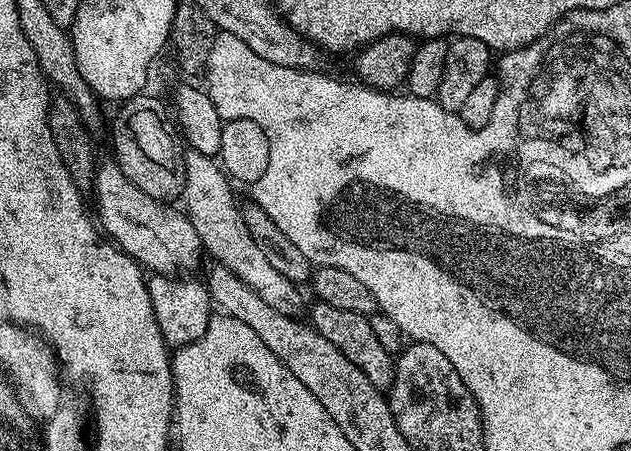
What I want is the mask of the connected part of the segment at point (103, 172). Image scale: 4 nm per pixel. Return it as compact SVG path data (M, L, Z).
M113 159L97 165L94 173L92 193L98 203L96 220L101 231L113 243L117 244L138 261L143 269L154 274L190 274L194 267L204 260L200 234L196 234L196 226L192 226L185 211L178 212L165 200L152 198L152 194L144 194L140 186L133 184L115 164Z

